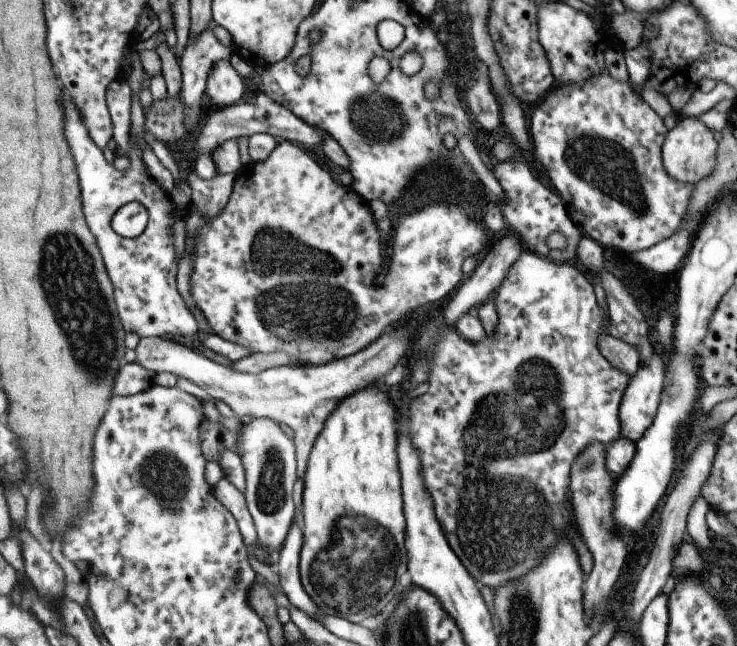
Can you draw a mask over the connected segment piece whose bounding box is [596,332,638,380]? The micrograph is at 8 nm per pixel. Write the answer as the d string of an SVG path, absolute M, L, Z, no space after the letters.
M601 332L601 334L597 335L596 345L601 356L613 368L619 369L623 374L626 374L629 380L636 373L638 369L638 354L636 349L630 344L622 343L616 338Z

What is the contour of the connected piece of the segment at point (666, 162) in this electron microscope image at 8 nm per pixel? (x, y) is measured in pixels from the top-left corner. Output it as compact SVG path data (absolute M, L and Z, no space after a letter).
M683 117L676 125L666 132L662 142L662 161L665 174L680 183L694 184L704 179L714 168L717 143L711 131L703 126L699 119Z

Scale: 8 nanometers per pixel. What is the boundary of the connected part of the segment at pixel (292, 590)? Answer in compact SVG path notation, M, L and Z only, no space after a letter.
M297 520L293 523L280 550L275 570L280 576L282 590L289 597L292 605L303 612L307 611L312 617L320 621L323 613L320 612L318 604L309 596L302 583L300 558L303 545L304 528L301 528L301 522Z

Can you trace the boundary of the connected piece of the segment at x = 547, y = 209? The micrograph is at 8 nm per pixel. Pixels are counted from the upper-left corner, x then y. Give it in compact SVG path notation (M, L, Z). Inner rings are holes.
M497 162L493 170L504 193L504 201L499 204L502 213L505 215L508 230L521 236L529 250L558 263L571 263L575 261L575 247L578 238L583 235L580 230L571 222L566 204L561 200L560 194L549 190L543 182L539 182L531 168L523 162ZM553 232L560 232L566 238L566 247L562 250L551 249L547 246L547 240Z

